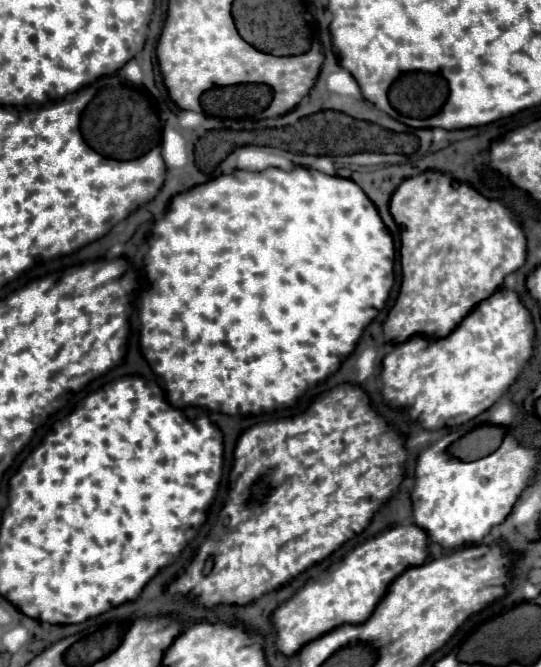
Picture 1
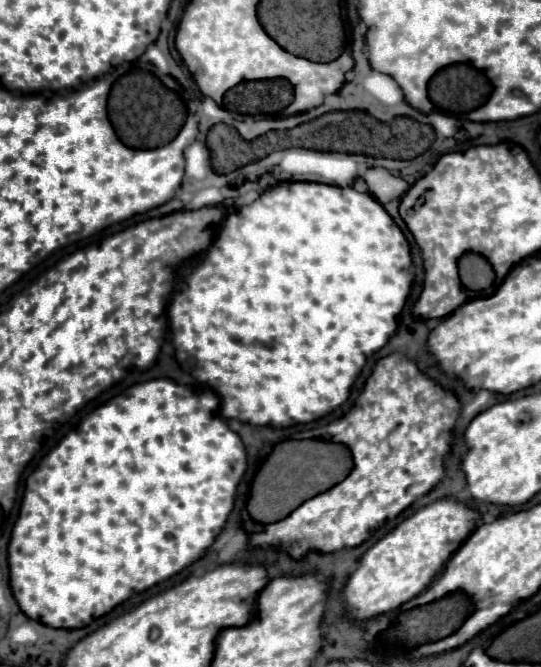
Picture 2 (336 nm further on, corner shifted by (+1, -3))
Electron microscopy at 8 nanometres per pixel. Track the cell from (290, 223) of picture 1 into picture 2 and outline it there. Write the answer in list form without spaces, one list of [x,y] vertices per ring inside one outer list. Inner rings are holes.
[[[285,182],[277,188],[263,192],[253,204],[243,206],[225,218],[225,226],[217,234],[207,256],[201,256],[199,264],[185,278],[187,286],[175,294],[167,316],[173,330],[177,360],[191,372],[195,380],[219,394],[223,418],[237,418],[247,424],[269,428],[287,428],[293,424],[307,424],[319,420],[349,398],[351,386],[361,374],[367,356],[383,348],[387,340],[395,334],[397,318],[407,302],[413,278],[415,276],[411,272],[409,242],[403,236],[401,228],[371,194],[357,192],[351,186],[339,188],[315,182]]]

